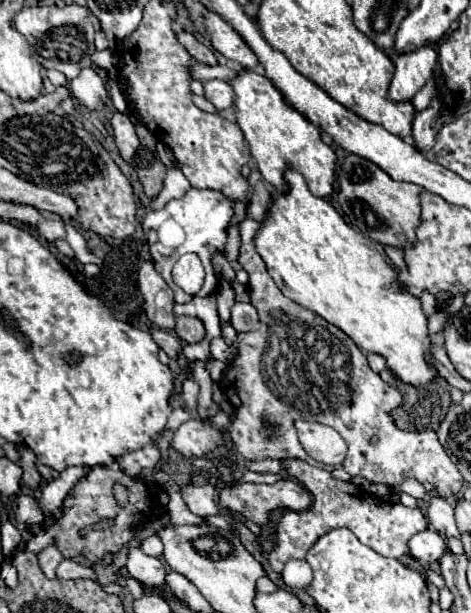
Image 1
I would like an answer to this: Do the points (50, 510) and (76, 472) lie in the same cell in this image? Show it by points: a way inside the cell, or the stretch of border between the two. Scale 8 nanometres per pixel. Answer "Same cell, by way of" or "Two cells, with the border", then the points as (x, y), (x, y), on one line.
Same cell, by way of (62, 490)

